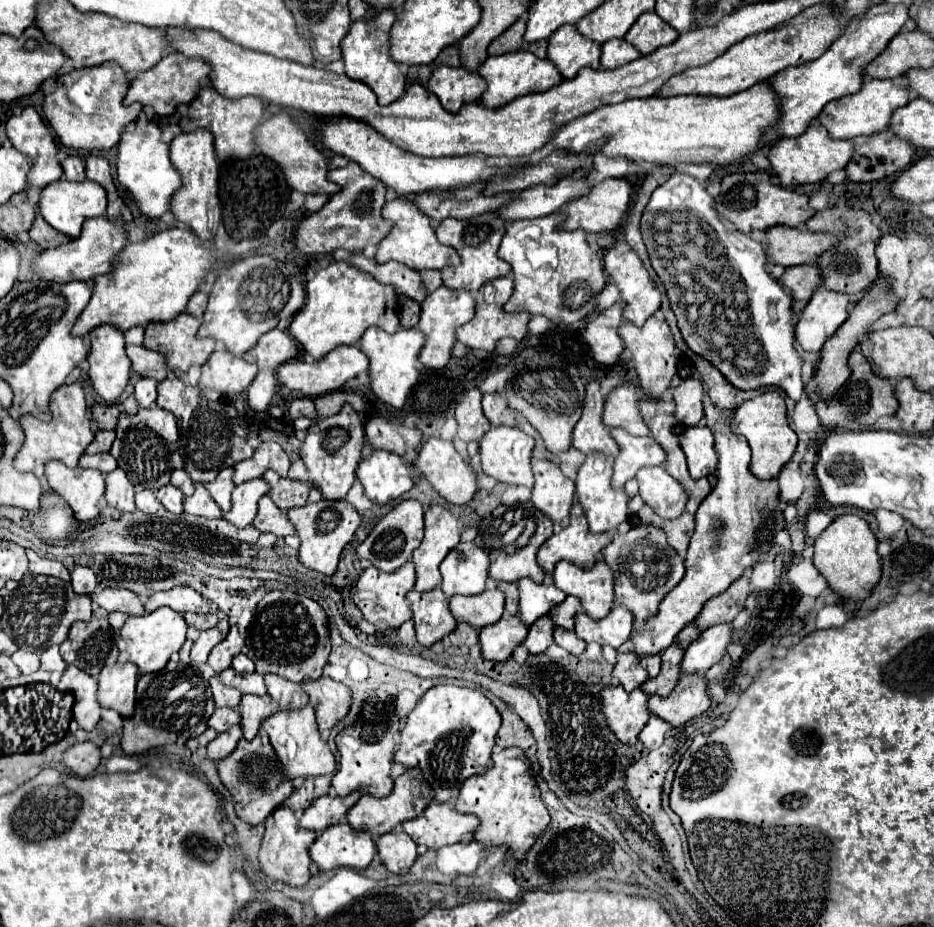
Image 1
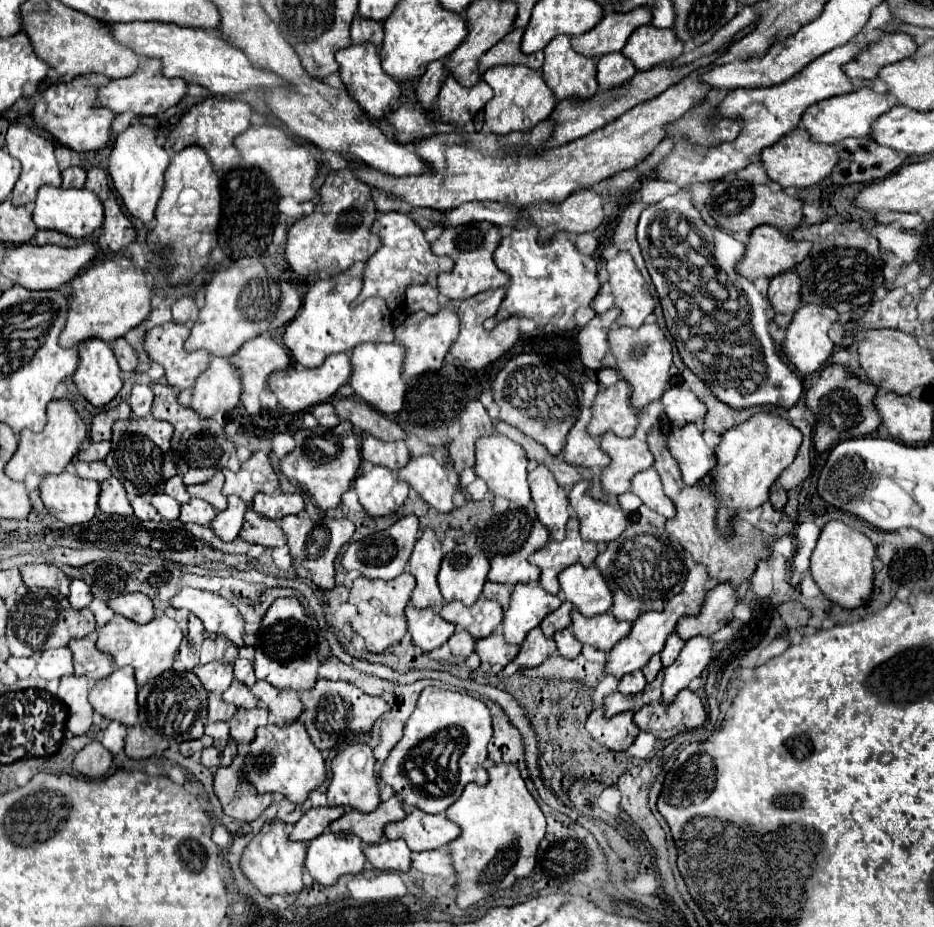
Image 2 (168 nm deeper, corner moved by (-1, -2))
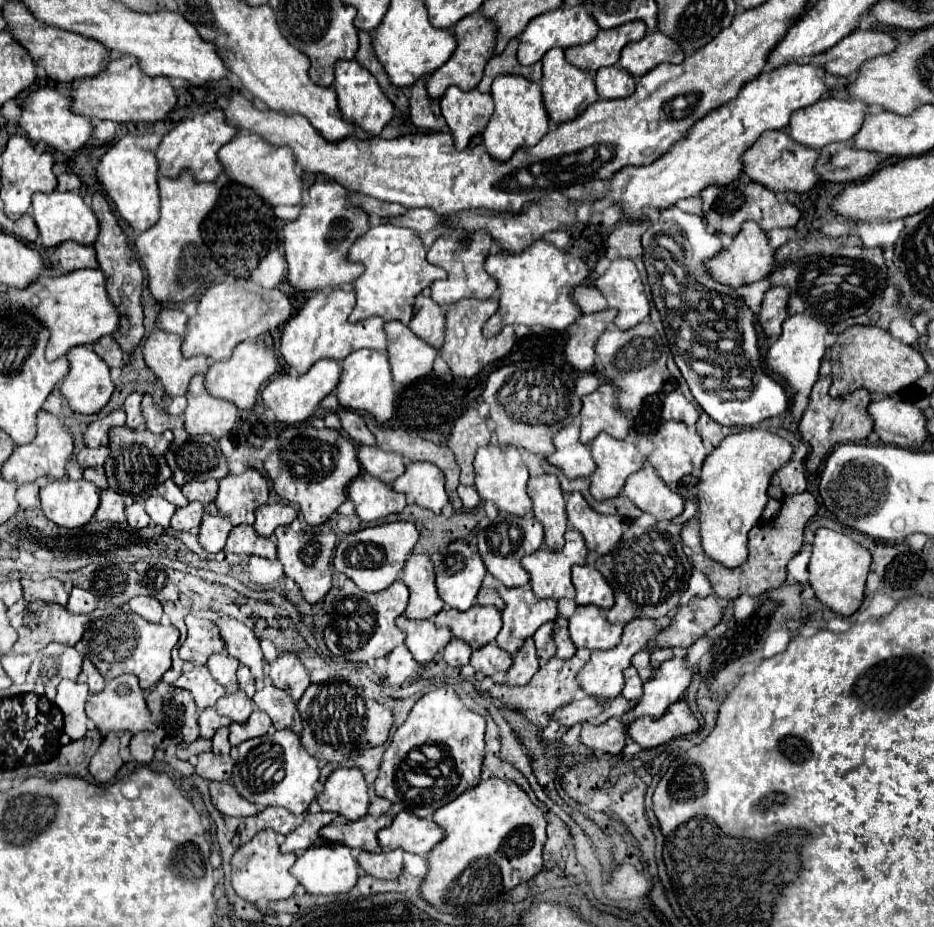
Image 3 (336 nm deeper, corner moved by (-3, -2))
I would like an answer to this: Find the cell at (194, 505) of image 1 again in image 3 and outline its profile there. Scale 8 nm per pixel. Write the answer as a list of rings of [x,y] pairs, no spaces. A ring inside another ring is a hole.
[[[192,501],[186,507],[176,509],[170,525],[174,529],[178,529],[178,531],[196,531],[198,529],[198,523],[202,523],[202,515],[204,515],[202,503]]]

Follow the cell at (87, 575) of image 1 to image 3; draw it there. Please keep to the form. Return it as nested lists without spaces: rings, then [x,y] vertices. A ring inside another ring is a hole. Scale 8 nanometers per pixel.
[[[74,587],[70,591],[70,599],[66,603],[66,609],[70,613],[92,613],[94,607],[96,607],[96,599],[90,591],[86,591],[82,587]]]

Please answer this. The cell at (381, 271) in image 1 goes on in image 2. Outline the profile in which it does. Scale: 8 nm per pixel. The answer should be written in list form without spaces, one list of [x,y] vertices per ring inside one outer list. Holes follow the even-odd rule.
[[[410,285],[406,289],[406,305],[408,305],[408,313],[426,311],[430,315],[436,315],[440,309],[438,291],[430,285]]]

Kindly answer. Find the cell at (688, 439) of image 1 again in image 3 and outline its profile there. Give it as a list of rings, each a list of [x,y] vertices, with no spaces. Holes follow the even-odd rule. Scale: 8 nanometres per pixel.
[[[665,421],[661,423],[657,430],[651,433],[651,438],[656,445],[656,449],[648,455],[648,461],[656,467],[658,475],[668,483],[668,485],[676,485],[680,483],[686,475],[690,473],[700,473],[704,459],[708,455],[702,437],[698,435],[698,431],[694,427],[688,427],[686,423],[676,421]]]

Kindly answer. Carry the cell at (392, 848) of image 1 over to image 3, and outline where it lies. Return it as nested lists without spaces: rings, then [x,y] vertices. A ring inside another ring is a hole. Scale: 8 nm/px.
[[[394,849],[390,853],[360,851],[358,863],[360,863],[360,867],[366,875],[372,875],[372,877],[378,877],[378,879],[396,879],[396,877],[402,875],[402,869],[404,869],[402,855],[404,855],[402,849]]]

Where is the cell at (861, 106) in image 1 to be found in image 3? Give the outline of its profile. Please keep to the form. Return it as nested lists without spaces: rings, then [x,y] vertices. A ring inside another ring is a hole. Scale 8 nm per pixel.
[[[820,99],[818,103],[804,107],[802,111],[796,111],[790,119],[790,137],[798,141],[800,145],[808,145],[814,149],[822,149],[826,143],[836,141],[850,141],[862,127],[866,117],[866,103],[858,99]]]

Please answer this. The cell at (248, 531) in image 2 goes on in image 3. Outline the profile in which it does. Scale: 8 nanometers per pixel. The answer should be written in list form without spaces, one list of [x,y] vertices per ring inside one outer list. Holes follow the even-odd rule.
[[[236,525],[230,531],[226,549],[238,555],[260,555],[266,559],[276,559],[276,543],[270,537],[262,537],[252,525]]]

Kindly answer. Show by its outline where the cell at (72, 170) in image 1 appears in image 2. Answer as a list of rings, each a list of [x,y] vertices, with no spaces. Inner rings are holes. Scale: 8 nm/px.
[[[68,167],[62,171],[62,187],[68,189],[68,187],[84,187],[84,181],[86,181],[86,171],[80,169],[80,167]]]

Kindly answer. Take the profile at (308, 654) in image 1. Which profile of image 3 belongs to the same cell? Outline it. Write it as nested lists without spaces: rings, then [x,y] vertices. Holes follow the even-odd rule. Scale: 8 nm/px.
[[[286,651],[274,661],[270,661],[268,669],[268,677],[272,679],[272,683],[288,691],[296,701],[304,695],[310,685],[310,675],[294,651]]]

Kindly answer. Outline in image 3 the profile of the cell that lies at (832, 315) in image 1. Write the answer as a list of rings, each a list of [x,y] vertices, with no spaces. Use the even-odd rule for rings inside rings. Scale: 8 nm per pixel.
[[[792,315],[782,323],[782,335],[778,337],[778,341],[768,349],[766,355],[766,363],[768,367],[782,375],[788,385],[802,395],[810,395],[812,385],[818,379],[818,369],[820,369],[820,361],[824,357],[826,351],[826,335],[828,335],[828,325],[824,325],[818,319],[812,319],[810,315]]]

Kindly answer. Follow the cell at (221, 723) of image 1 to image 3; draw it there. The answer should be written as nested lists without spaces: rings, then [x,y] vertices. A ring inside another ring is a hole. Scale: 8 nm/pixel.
[[[228,727],[218,729],[216,735],[212,737],[212,743],[214,743],[214,747],[212,747],[214,753],[230,753],[232,747],[230,747],[230,741],[228,741]]]

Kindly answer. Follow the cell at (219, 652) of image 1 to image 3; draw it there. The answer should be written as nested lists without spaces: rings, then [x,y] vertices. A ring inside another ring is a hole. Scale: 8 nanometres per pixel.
[[[196,667],[188,673],[182,673],[174,685],[188,689],[192,693],[194,701],[198,703],[198,709],[212,707],[222,695],[226,695],[226,687],[222,687],[218,681],[214,681],[206,667]]]

